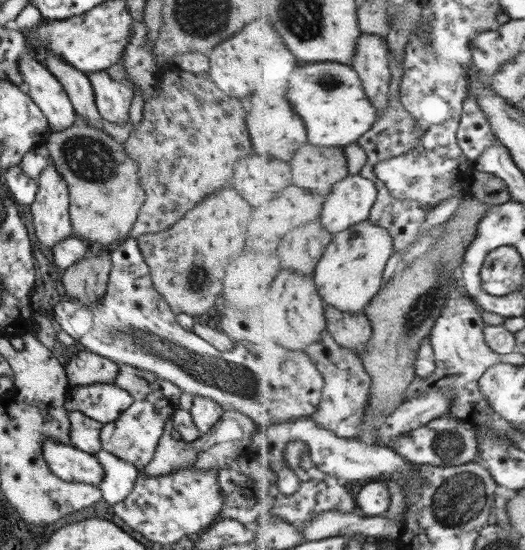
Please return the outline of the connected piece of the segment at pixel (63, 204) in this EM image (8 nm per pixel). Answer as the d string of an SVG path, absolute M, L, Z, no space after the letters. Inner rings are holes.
M51 159L47 163L47 167L39 173L36 185L37 191L34 200L29 204L31 225L35 230L35 237L37 237L39 243L50 249L57 241L73 235L68 215L67 185L65 185L63 177L57 173L55 165L52 165Z

